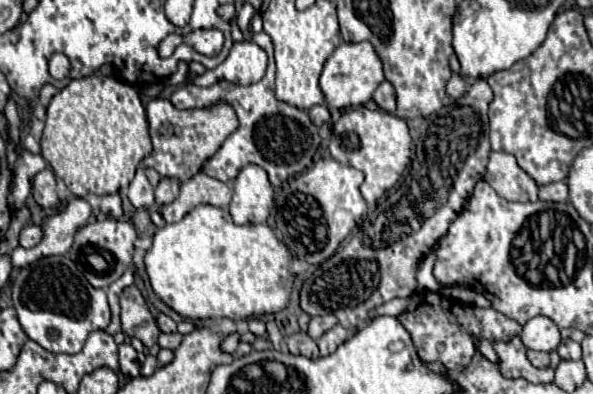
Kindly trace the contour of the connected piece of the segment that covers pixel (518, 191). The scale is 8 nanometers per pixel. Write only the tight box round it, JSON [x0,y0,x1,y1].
[484,151,538,201]

